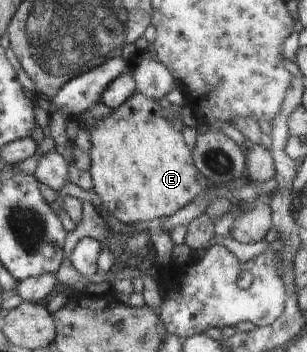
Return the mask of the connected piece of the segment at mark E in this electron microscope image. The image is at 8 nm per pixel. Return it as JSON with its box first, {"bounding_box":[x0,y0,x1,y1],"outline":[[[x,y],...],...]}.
{"bounding_box":[88,91,206,224],"outline":[[[136,91],[108,116],[88,124],[90,176],[107,212],[122,224],[170,216],[189,205],[206,184],[182,135],[160,116],[160,104]]]}

